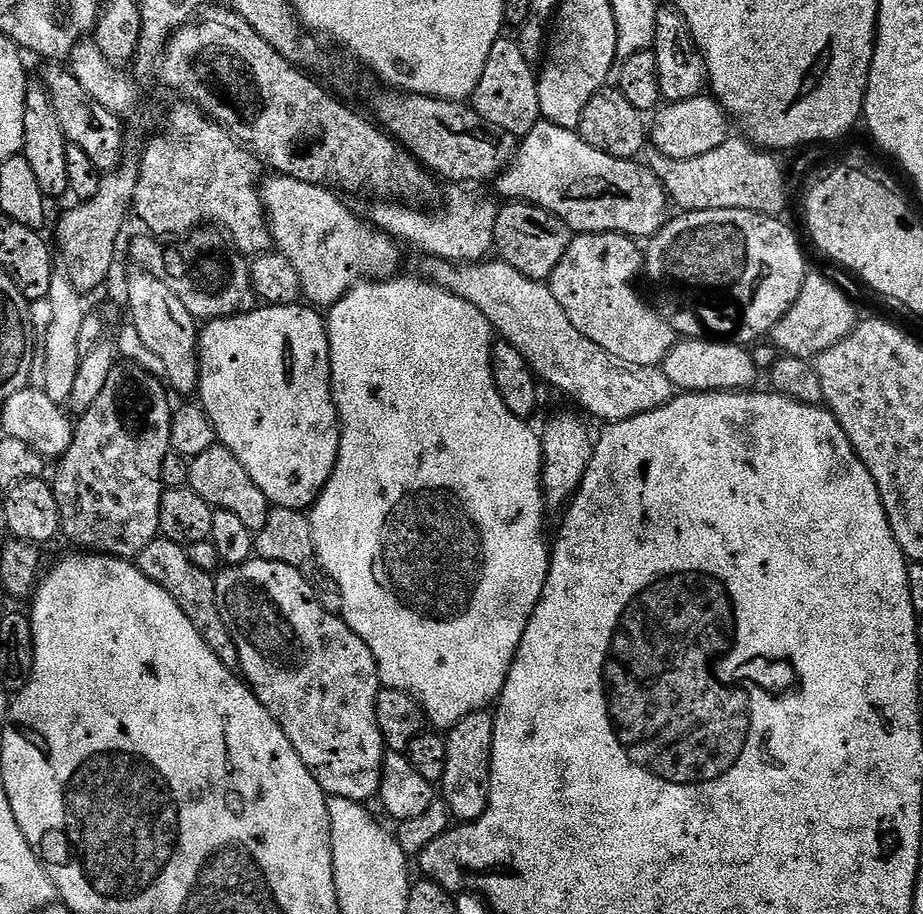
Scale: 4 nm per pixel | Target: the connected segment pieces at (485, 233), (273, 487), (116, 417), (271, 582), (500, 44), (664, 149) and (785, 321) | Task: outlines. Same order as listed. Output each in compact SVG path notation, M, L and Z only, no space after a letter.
M452 192L448 196L448 205L441 212L419 212L416 209L419 207L405 206L400 202L380 202L377 204L380 205L373 210L372 217L370 217L371 223L397 241L409 240L418 251L428 252L424 254L429 257L453 262L480 262L493 251L498 204L492 200L475 200L474 197L467 196L464 192Z
M300 302L256 306L249 311L239 312L237 316L224 316L221 320L207 321L198 332L198 403L204 409L206 418L210 420L216 431L217 441L223 447L229 448L234 454L234 458L238 458L238 462L242 462L246 474L250 474L250 478L254 478L254 486L258 486L258 490L262 490L262 494L266 494L269 505L277 508L311 509L320 497L320 491L326 486L336 465L335 455L312 456L315 454L316 448L312 445L311 436L318 435L323 428L335 429L338 424L336 404L332 401L332 381L328 367L326 320L315 307L305 306Z
M122 362L126 364L117 363L109 372L109 376L105 380L105 385L102 388L102 392L98 394L98 398L95 399L94 404L90 406L88 410L84 413L84 415L81 415L79 419L75 421L74 424L74 431L72 433L72 441L69 444L69 448L64 452L63 456L59 457L58 463L60 464L56 468L56 477L51 477L50 483L52 486L52 493L54 494L54 498L58 502L58 514L60 515L60 530L61 533L66 537L69 536L70 539L73 540L74 543L77 544L77 549L80 550L87 550L89 553L92 554L103 554L105 556L118 556L121 558L135 558L141 553L143 553L145 550L151 549L153 547L154 541L161 535L160 531L160 522L159 522L159 508L160 508L160 498L163 495L165 491L164 484L161 483L161 470L163 468L163 460L167 458L168 454L170 453L170 449L172 447L172 443L170 442L170 426L172 425L172 414L174 411L173 405L168 405L168 396L169 393L166 391L165 385L161 383L159 379L158 381L155 380L154 377L151 376L148 372L143 372L141 365L136 362Z
M251 558L223 571L215 577L214 595L221 621L231 629L240 659L238 668L248 687L280 723L325 796L361 802L368 802L371 796L373 799L380 790L386 755L376 717L376 699L382 685L374 654L348 625L336 622L336 614L321 616L310 580L298 569L278 561Z
M501 38L490 46L490 58L486 58L486 70L478 82L476 92L470 97L475 115L480 116L485 125L497 132L508 132L517 138L523 138L532 127L542 120L540 99L538 98L538 76L533 65L524 57L519 43L515 39Z
M701 94L673 104L665 103L652 118L653 120L650 120L651 147L670 159L698 158L699 155L707 154L710 150L722 146L730 137L728 113L715 98L708 94Z
M816 270L809 271L808 277L804 280L802 290L798 294L798 298L794 302L794 306L790 306L790 310L786 310L786 314L772 327L770 340L773 340L778 347L781 348L783 355L794 356L798 359L815 361L826 350L833 348L838 342L845 340L852 329L858 323L858 315L856 316L856 308L848 301L848 296L835 284L832 280L827 280L822 273Z

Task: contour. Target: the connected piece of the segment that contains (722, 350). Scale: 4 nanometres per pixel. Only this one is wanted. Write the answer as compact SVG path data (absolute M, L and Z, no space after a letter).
M684 340L672 345L662 370L670 378L673 389L685 392L739 392L753 387L756 364L747 347L735 342L711 344L708 340Z

